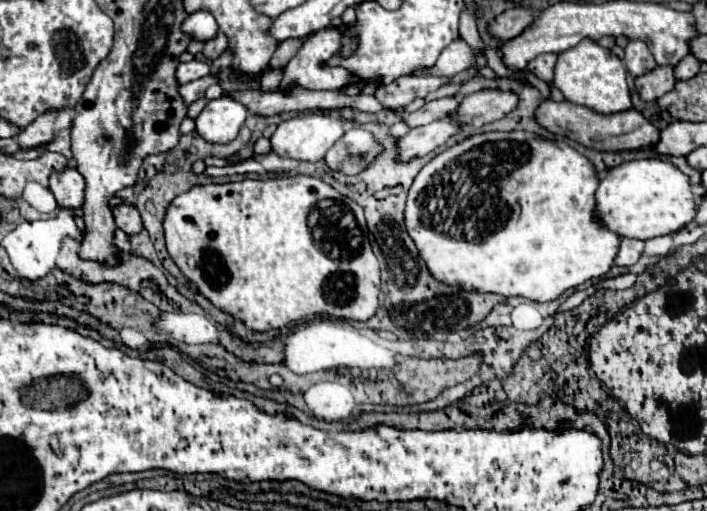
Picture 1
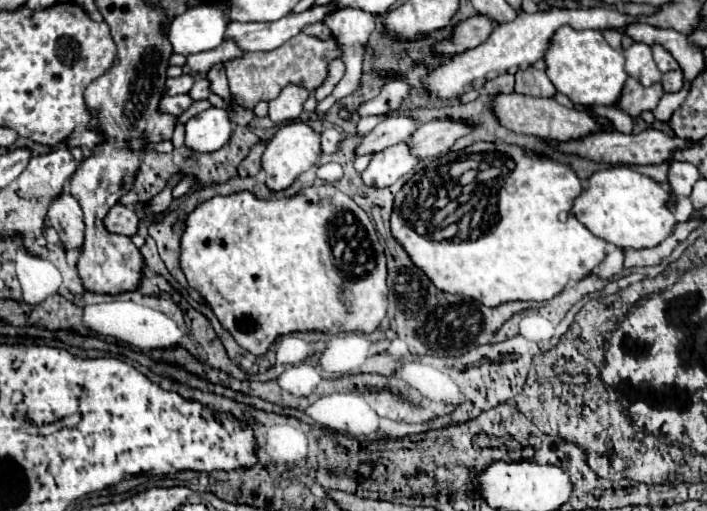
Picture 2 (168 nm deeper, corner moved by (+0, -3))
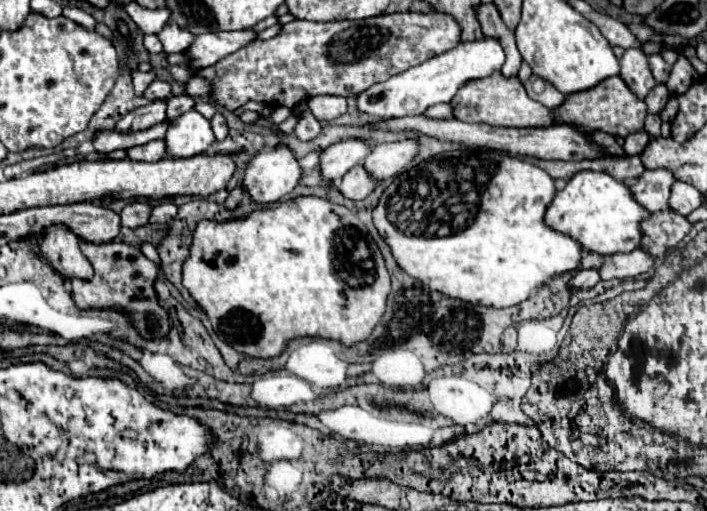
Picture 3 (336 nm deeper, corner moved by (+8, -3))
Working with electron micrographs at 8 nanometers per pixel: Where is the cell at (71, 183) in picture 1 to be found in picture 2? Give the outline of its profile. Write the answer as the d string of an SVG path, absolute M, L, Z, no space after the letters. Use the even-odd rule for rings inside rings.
M61 193L51 201L47 217L57 229L63 247L79 251L83 245L83 213L79 201L69 193Z

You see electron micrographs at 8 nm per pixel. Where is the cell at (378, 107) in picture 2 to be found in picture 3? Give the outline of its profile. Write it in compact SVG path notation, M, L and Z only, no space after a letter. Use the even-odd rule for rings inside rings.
M319 95L319 97L309 97L307 99L309 111L319 119L319 121L333 121L339 115L345 113L345 99L339 95Z

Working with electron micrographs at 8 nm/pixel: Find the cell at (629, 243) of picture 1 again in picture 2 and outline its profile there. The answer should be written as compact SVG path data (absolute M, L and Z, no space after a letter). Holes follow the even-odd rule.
M617 247L613 253L609 253L605 257L605 261L597 267L595 273L603 279L611 279L615 275L621 275L623 273L623 261L625 261L625 249Z

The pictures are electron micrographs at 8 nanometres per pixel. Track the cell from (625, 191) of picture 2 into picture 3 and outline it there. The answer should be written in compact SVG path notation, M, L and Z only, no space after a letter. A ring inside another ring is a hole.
M579 171L577 175L573 175L567 185L557 191L555 199L551 201L551 205L547 207L545 213L545 223L559 231L565 233L569 237L573 237L575 241L581 243L583 249L591 251L591 253L599 253L599 255L615 255L615 253L631 253L633 249L639 247L641 243L641 219L647 219L649 213L633 199L629 187L621 181L617 181L615 177L607 175L607 173L597 173L597 171Z

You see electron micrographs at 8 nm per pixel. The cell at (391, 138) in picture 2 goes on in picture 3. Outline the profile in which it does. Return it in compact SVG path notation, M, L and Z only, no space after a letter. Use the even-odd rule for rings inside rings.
M357 139L341 141L327 147L325 151L321 151L321 157L319 157L321 177L333 183L335 179L343 177L351 167L359 165L369 151L371 147L365 141L357 141Z

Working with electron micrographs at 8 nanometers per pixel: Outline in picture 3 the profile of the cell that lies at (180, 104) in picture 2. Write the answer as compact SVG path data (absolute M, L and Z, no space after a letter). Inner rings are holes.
M153 101L145 107L137 107L131 113L127 113L117 125L115 131L117 133L135 133L135 131L143 131L149 129L157 123L165 121L165 101Z

